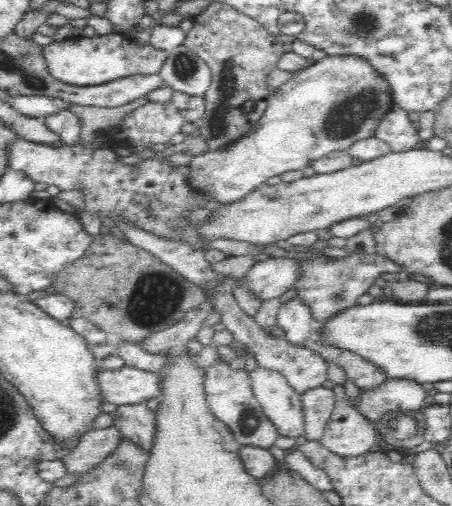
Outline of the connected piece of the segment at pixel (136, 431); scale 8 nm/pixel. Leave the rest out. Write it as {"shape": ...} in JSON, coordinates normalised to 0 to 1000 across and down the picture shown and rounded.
{"shape":[[[323,796],[268,800],[248,814],[252,840],[274,868],[308,881],[323,895],[338,885],[345,850],[345,822]]]}

